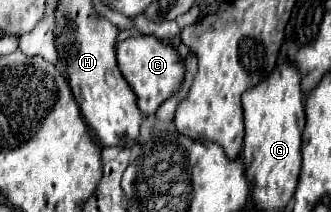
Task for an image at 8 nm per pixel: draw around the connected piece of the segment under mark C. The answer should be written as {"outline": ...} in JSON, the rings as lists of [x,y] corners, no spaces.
{"outline":[[[139,34],[139,36],[131,36],[123,40],[117,46],[117,64],[123,78],[127,80],[127,84],[133,88],[135,96],[139,98],[137,106],[141,114],[145,116],[153,116],[165,100],[169,100],[181,90],[183,76],[185,76],[185,60],[177,54],[173,46],[163,44],[155,36]]]}

